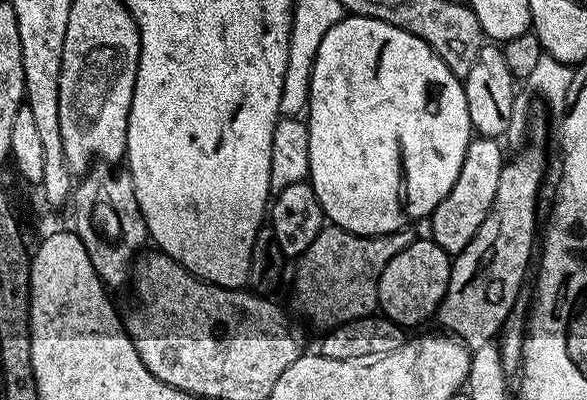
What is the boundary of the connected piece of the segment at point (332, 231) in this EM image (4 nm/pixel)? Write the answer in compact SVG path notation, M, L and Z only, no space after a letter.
M325 225L295 263L296 302L301 312L327 324L369 317L380 304L378 284L386 264L414 241L410 231L405 228L392 234L355 234L341 226Z

